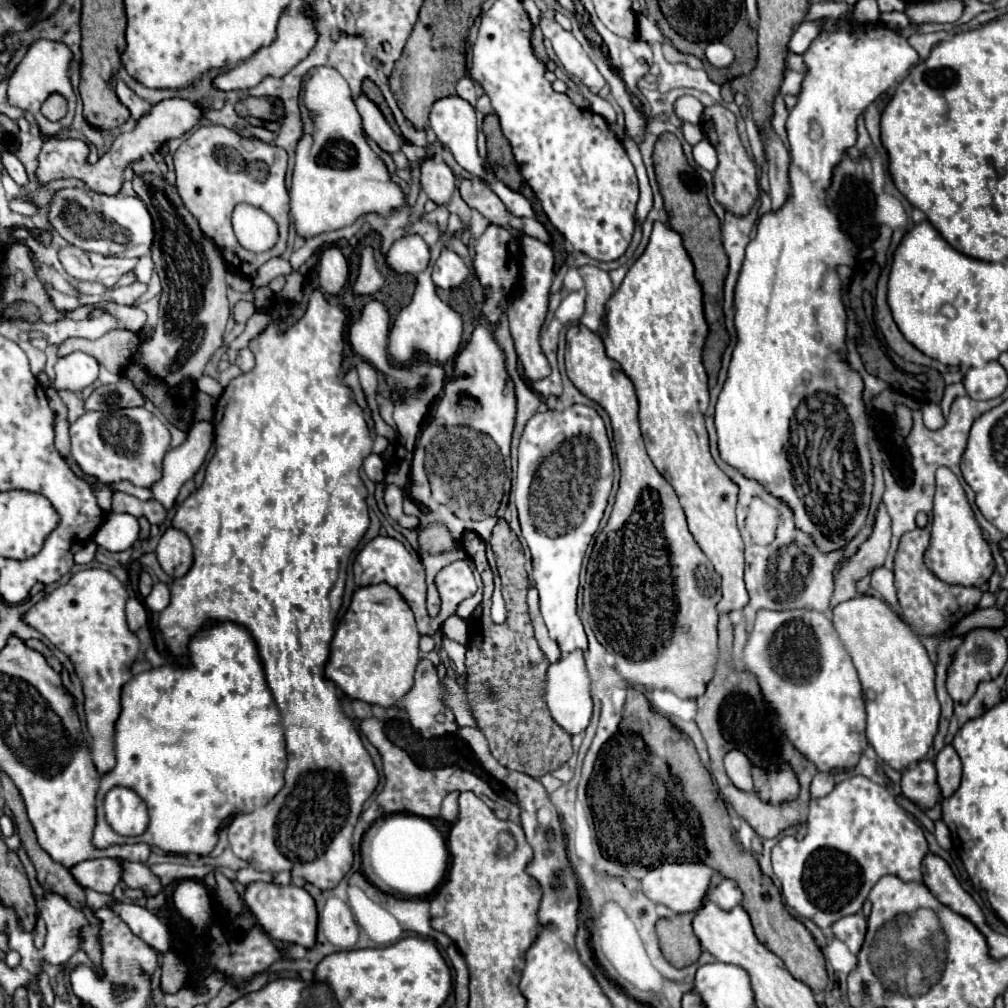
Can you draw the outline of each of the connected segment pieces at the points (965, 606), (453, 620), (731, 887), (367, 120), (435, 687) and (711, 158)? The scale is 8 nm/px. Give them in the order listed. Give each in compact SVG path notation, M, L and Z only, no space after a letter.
M914 529L900 537L896 561L894 561L894 577L898 589L898 601L902 607L902 619L910 623L910 627L918 635L936 635L944 633L951 628L955 620L950 620L953 615L968 615L978 607L982 597L980 587L960 587L950 585L938 579L926 565L924 565L924 551L928 549L930 529Z
M456 615L446 619L446 623L442 625L442 631L444 631L446 637L450 637L450 639L454 639L458 643L466 645L466 641L468 641L468 623L464 619L456 617Z
M722 879L722 883L708 893L708 899L714 901L720 909L730 911L732 907L740 905L740 901L742 901L742 891L736 887L734 881Z
M360 95L356 99L356 109L358 109L360 117L362 117L362 127L364 127L364 133L368 135L368 139L376 141L376 145L382 151L390 153L390 155L394 155L396 151L400 151L398 137L394 135L394 131L386 123L386 119L380 113L380 109L366 95Z
M422 659L416 667L416 683L402 699L412 727L424 737L432 739L444 731L456 731L454 715L442 703L442 685L436 667L430 659Z
M702 139L698 145L694 145L692 155L694 155L694 161L696 161L702 169L706 169L706 171L714 171L714 169L716 169L716 163L718 163L716 151L714 151L714 147L710 145L708 139Z

